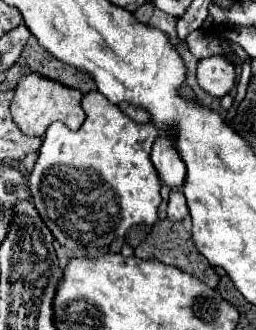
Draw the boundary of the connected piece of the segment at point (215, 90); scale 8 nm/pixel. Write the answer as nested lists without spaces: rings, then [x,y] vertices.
[[[214,55],[198,61],[196,77],[204,91],[214,97],[224,97],[234,87],[236,69],[234,63],[230,63],[224,55]]]

